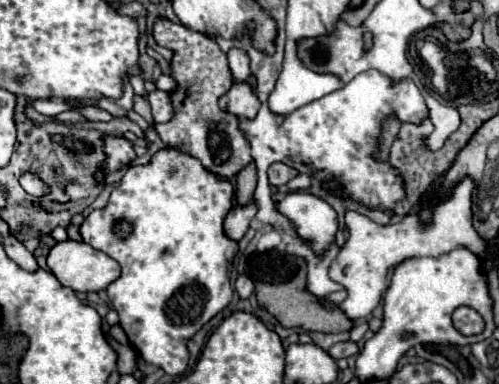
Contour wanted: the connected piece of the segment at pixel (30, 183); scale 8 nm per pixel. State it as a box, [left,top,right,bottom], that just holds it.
[20,173,48,197]

